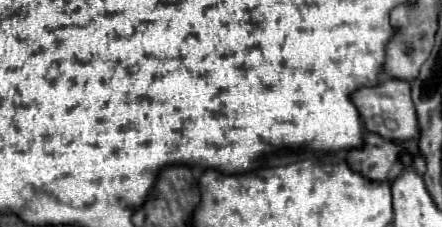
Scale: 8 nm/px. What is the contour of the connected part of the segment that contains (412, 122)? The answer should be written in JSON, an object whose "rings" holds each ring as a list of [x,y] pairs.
{"rings":[[[383,76],[379,86],[357,90],[353,94],[353,102],[369,132],[375,132],[375,134],[395,140],[395,142],[407,142],[407,140],[419,138],[417,112],[415,112],[413,100],[411,100],[411,82],[399,80],[393,76]]]}

